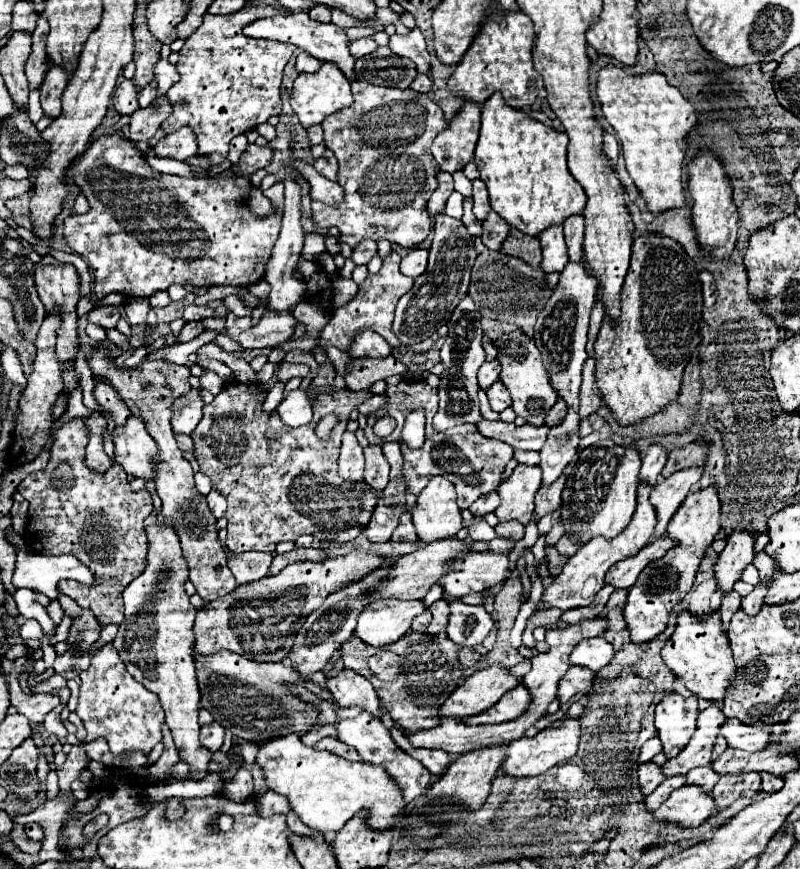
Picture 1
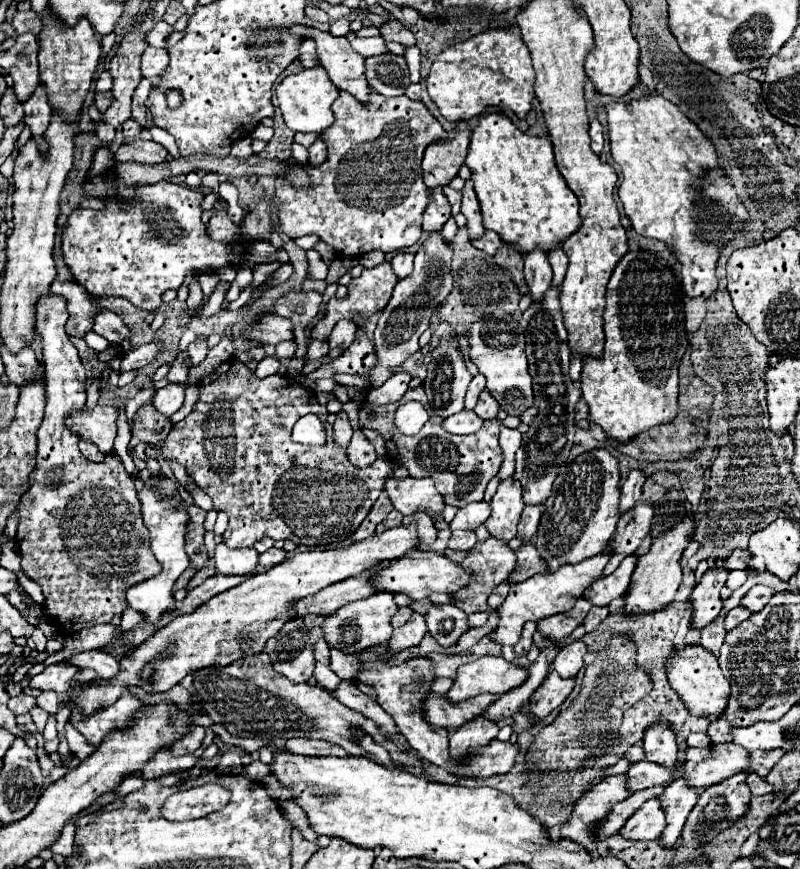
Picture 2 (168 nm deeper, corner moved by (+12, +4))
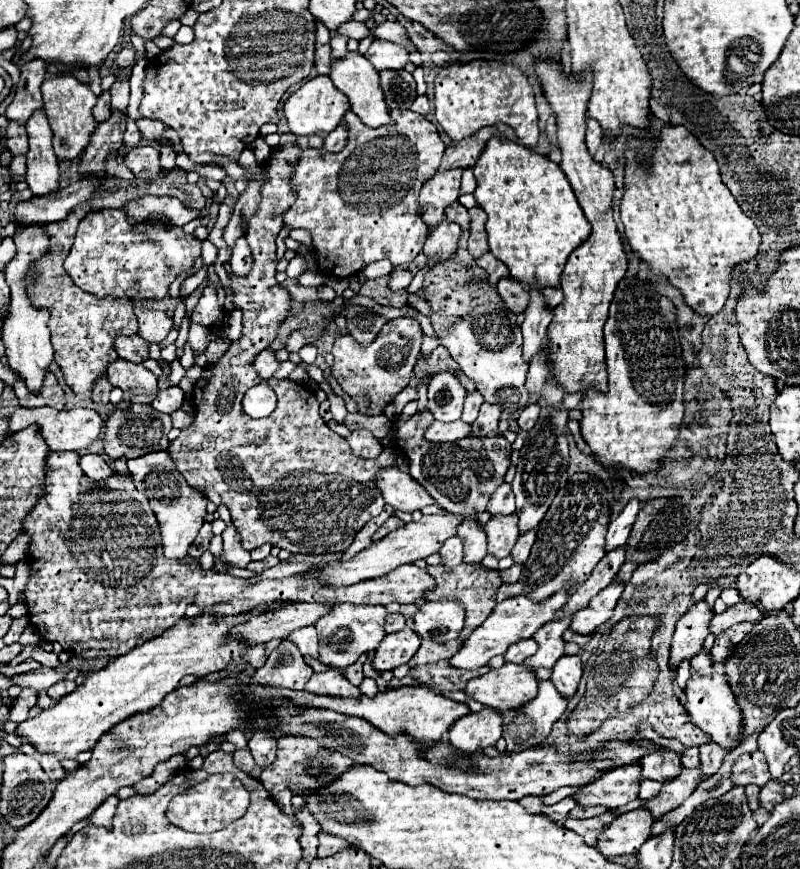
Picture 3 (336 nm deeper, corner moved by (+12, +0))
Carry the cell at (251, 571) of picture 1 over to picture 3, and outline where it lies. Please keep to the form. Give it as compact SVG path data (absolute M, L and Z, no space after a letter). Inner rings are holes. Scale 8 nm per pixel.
M229 525L223 531L223 553L225 553L225 559L235 567L245 567L251 561L251 555L241 547L241 537L237 535L233 525Z

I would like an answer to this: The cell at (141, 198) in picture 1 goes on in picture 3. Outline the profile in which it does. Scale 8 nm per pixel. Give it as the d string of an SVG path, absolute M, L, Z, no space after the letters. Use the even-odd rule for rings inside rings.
M121 209L100 210L88 213L79 223L65 269L73 283L87 293L147 299L147 305L151 305L165 297L171 281L181 271L191 271L199 253L201 241L183 233L181 227L161 229L155 223L141 223L141 231L135 231Z

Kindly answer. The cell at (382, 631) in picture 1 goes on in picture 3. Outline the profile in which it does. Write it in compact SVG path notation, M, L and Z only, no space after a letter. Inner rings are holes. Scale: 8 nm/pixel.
M353 603L335 605L333 611L329 611L329 615L323 615L315 623L319 635L319 661L333 669L345 669L353 665L363 653L375 651L385 637L383 631L385 617L387 611L383 605L353 605Z

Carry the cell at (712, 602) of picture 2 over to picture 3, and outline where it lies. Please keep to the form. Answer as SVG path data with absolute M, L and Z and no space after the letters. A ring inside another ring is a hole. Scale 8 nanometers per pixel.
M699 601L679 619L671 639L671 655L669 655L671 671L677 671L677 667L683 661L695 657L701 651L701 645L709 635L709 619L713 615L715 613L709 609L709 605L705 601Z

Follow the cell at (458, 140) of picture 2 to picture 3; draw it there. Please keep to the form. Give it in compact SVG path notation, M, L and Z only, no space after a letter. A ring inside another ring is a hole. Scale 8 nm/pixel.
M449 169L443 173L435 173L435 177L429 179L421 189L419 207L421 207L421 217L425 219L427 229L437 227L437 223L443 221L445 207L457 201L461 173L463 169Z

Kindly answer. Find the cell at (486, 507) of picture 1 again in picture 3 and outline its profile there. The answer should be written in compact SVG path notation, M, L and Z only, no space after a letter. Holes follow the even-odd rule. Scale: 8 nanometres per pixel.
M465 519L459 525L457 537L463 541L463 561L469 565L481 563L487 555L487 539L483 527L473 519Z

